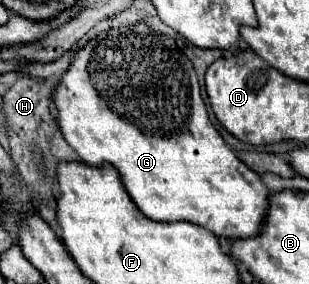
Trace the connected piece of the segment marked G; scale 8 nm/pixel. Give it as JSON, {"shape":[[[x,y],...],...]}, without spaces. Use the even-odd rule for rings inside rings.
{"shape":[[[136,24],[110,30],[90,40],[90,44],[74,54],[68,72],[54,92],[54,104],[66,142],[86,164],[112,164],[144,216],[160,222],[186,220],[228,240],[254,238],[260,232],[270,190],[254,170],[236,158],[212,126],[192,62],[170,36],[158,34],[146,24]]]}

